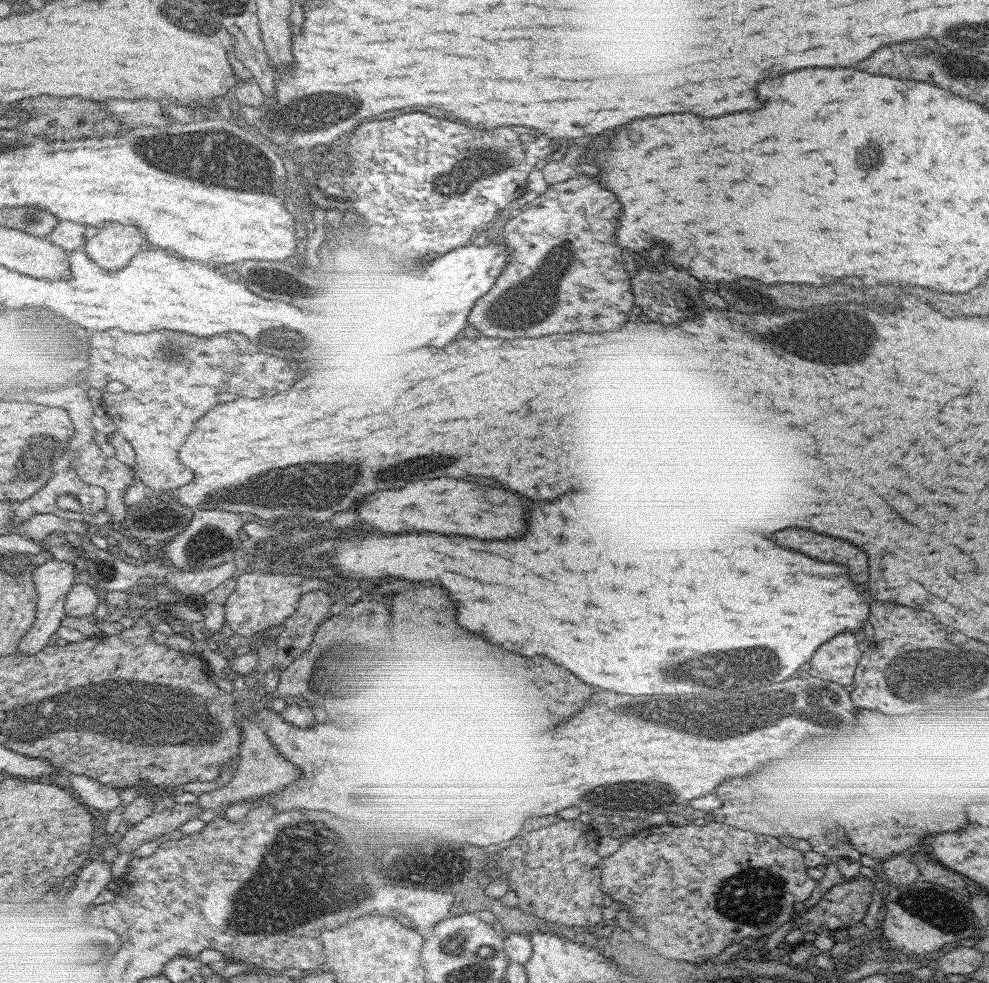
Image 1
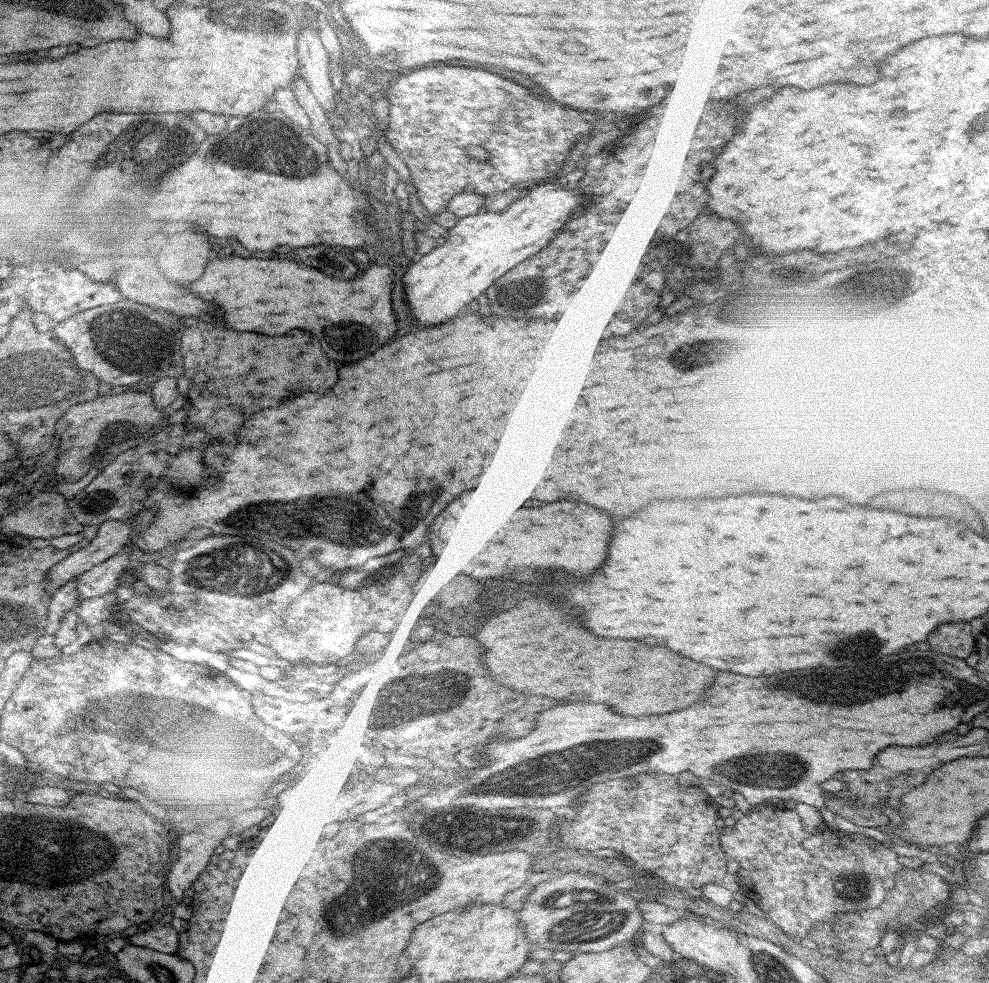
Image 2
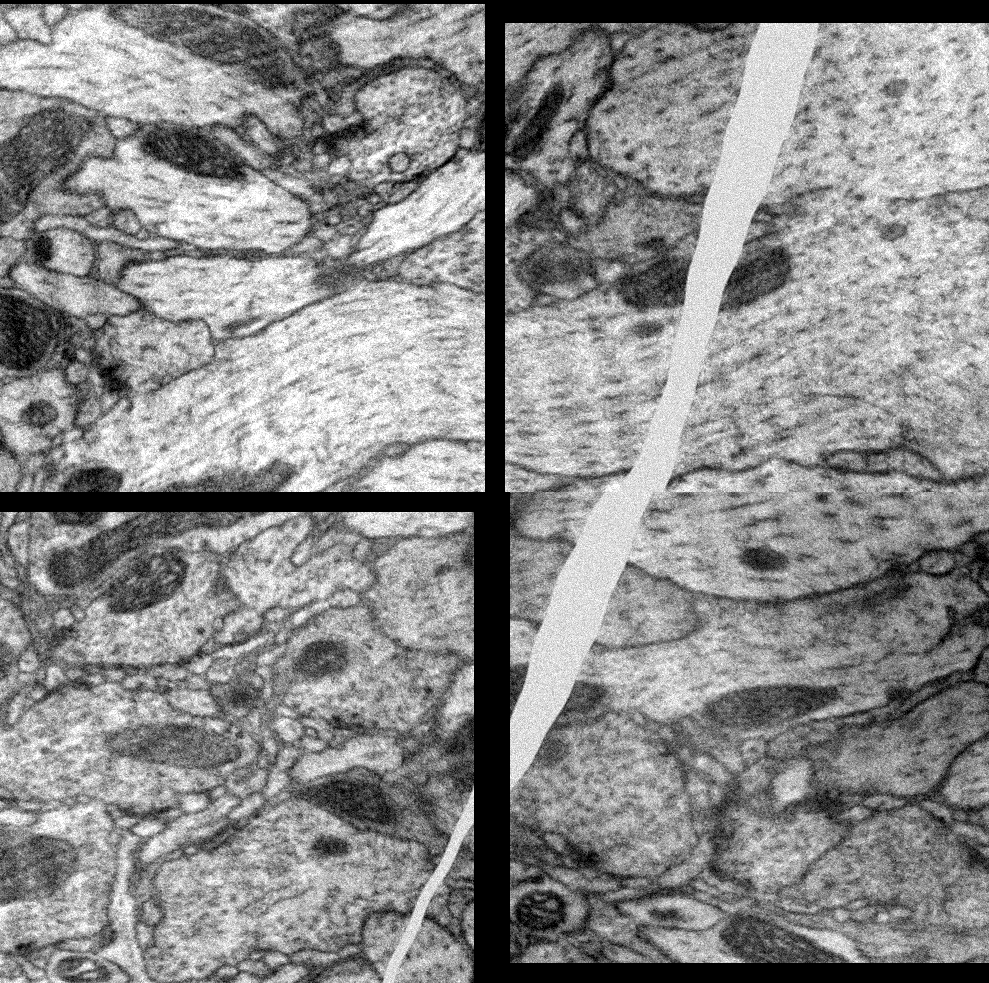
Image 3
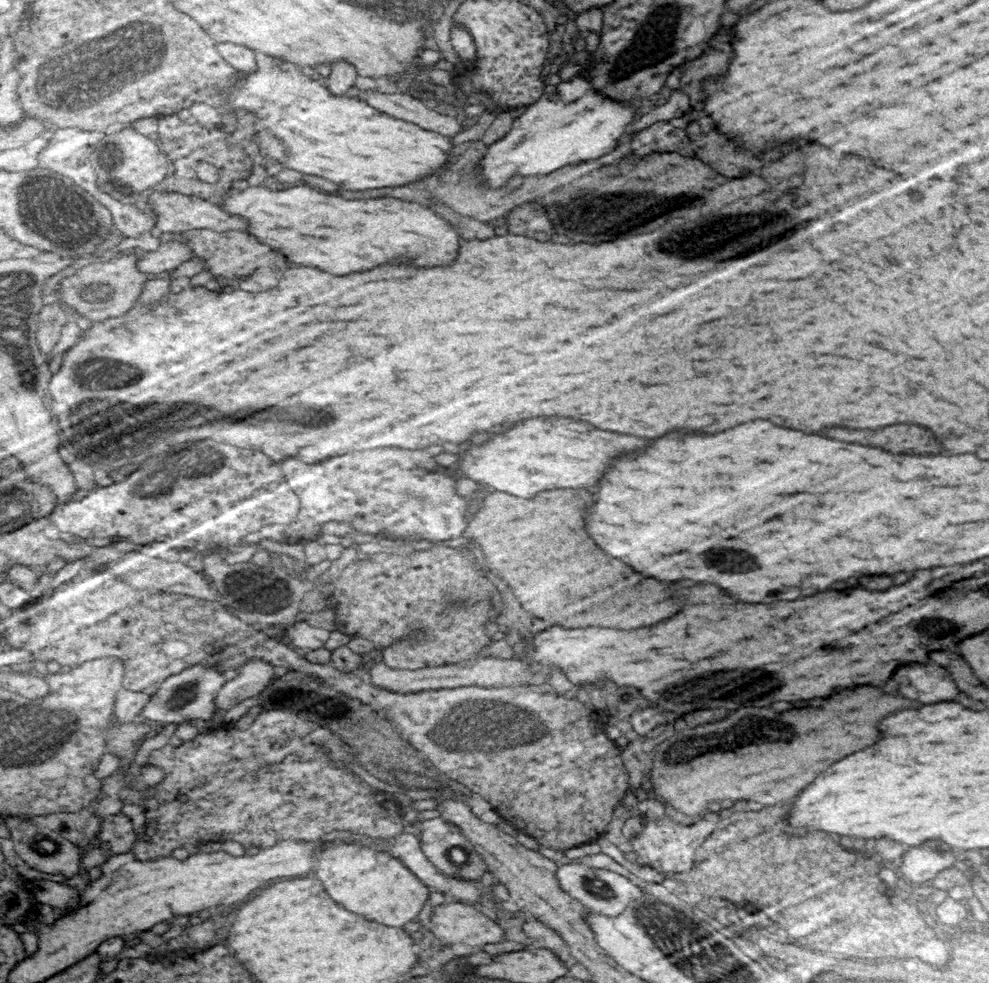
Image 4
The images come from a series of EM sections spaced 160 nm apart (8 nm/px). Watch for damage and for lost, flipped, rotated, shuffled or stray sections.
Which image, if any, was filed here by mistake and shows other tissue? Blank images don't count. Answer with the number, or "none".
none

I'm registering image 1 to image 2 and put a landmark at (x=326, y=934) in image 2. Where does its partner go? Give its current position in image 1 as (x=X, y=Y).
(x=242, y=909)

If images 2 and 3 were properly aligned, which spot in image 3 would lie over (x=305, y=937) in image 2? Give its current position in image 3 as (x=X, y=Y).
(x=248, y=910)

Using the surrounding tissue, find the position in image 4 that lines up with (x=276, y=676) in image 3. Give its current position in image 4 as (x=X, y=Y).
(x=305, y=584)

